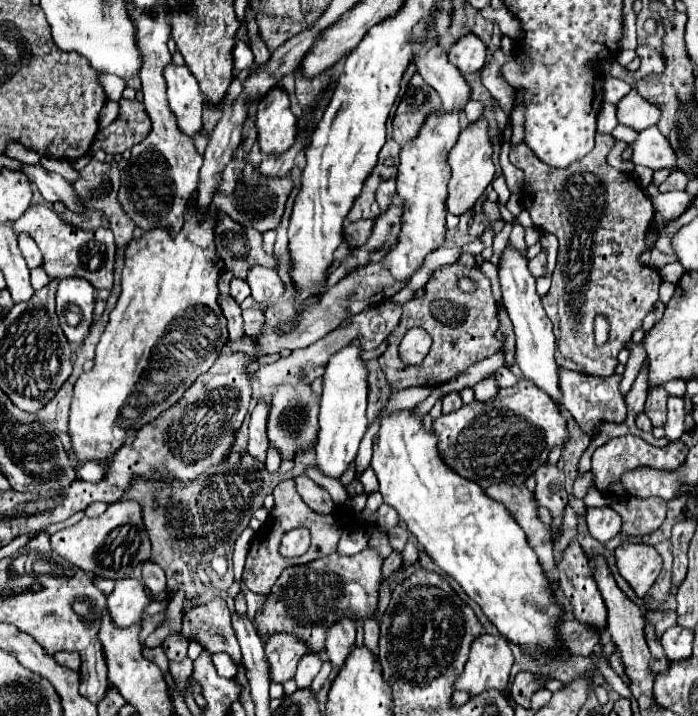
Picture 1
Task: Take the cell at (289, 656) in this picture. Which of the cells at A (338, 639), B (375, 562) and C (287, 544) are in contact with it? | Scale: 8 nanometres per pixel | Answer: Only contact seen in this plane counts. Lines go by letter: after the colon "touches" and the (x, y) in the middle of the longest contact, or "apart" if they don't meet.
A: apart
B: touches (292, 637)
C: apart

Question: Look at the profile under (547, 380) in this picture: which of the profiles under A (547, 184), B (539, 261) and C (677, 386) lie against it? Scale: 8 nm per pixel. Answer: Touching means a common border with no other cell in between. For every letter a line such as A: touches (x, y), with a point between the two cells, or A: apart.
A: touches (549, 320)
B: touches (529, 270)
C: apart

